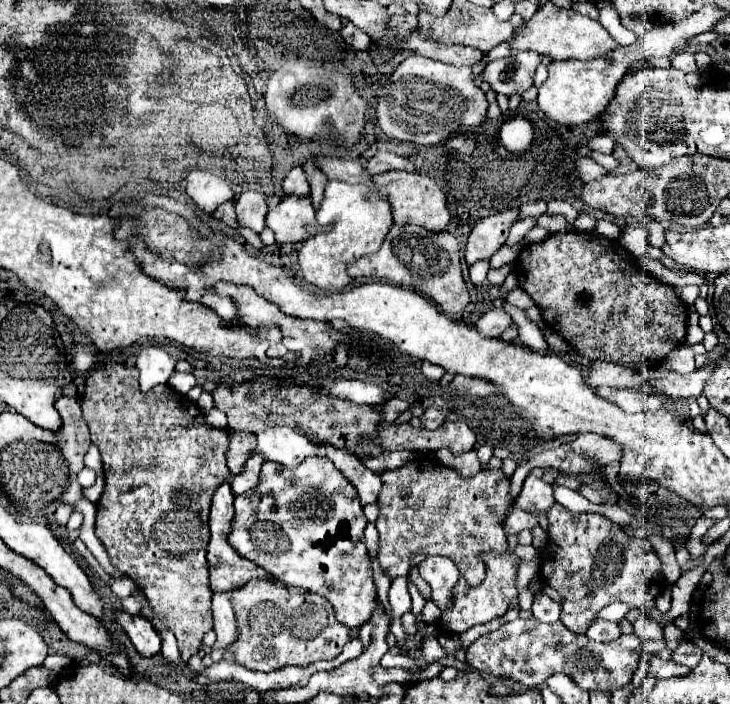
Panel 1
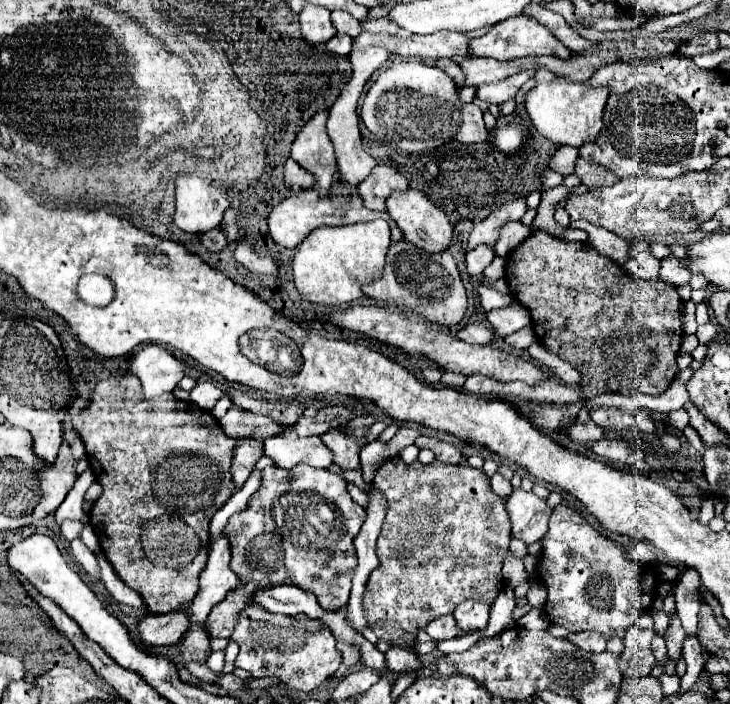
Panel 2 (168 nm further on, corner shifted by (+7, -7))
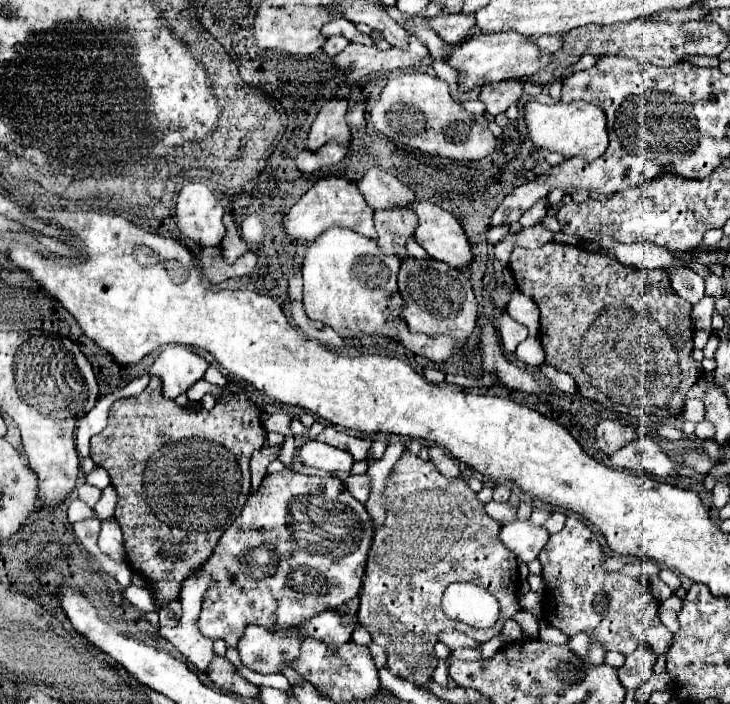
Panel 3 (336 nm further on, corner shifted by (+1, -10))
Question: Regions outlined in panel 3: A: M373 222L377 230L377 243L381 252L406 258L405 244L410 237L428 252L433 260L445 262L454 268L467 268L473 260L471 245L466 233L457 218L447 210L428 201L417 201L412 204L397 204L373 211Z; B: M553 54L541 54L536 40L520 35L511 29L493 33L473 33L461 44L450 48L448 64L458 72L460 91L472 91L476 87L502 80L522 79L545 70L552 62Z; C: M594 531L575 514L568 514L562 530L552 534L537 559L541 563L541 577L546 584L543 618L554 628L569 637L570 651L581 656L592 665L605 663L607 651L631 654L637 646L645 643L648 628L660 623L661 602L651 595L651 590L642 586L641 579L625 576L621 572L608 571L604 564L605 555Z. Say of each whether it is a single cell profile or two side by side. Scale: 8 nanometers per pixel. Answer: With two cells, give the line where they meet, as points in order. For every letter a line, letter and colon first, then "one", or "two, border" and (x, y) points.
A: two, border (413, 207), (412, 209), (416, 217), (413, 236)
B: one
C: two, border (569, 637), (584, 631), (599, 642), (606, 651)

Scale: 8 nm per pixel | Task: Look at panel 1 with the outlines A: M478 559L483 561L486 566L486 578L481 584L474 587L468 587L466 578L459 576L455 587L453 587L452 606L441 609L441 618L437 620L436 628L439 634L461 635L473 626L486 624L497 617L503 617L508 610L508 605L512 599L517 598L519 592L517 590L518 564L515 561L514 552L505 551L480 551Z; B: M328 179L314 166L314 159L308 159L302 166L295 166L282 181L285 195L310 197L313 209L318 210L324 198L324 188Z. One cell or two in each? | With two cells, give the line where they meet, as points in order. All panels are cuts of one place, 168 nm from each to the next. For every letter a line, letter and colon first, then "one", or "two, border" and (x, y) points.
A: one
B: two, border (302, 166), (309, 186), (310, 196)

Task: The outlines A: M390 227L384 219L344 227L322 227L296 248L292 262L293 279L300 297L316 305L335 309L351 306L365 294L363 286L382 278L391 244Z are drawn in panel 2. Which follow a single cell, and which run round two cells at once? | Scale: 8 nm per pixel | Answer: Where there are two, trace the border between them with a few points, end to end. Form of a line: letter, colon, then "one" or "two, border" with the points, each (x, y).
A: one

